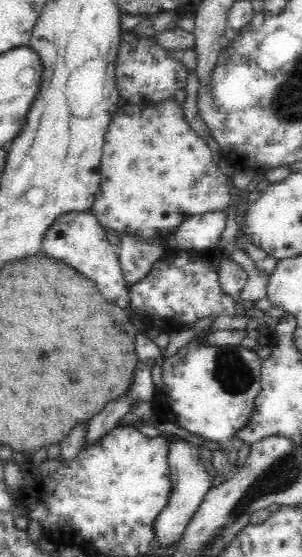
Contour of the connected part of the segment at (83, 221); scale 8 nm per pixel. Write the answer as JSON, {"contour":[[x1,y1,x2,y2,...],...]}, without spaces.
{"contour":[[72,210,60,214,46,230,42,251,46,256,58,258,95,282,104,299,114,303,124,295,125,281,119,262,118,248,110,245,106,231,91,210]]}

